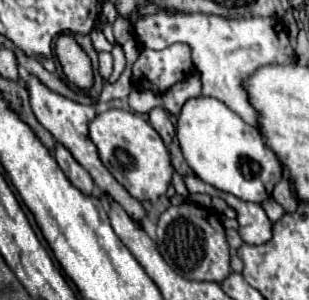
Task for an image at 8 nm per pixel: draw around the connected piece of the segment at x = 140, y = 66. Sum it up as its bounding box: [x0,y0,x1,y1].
[132,43,194,95]

